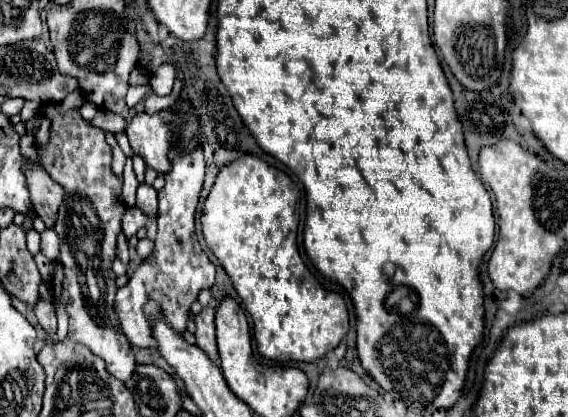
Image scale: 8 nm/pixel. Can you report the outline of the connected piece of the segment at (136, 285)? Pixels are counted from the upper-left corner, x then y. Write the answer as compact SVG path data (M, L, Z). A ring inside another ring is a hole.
M171 149L171 171L165 175L165 187L159 191L155 249L147 259L141 261L141 265L129 277L127 287L119 289L115 297L115 311L119 315L121 329L135 347L157 349L151 331L151 321L143 311L143 305L147 301L155 299L167 323L171 323L175 331L183 333L187 329L191 303L197 301L201 289L209 289L215 281L215 265L203 253L195 235L195 209L203 187L203 177L205 177L203 149L197 149L191 155L181 155L175 149Z

